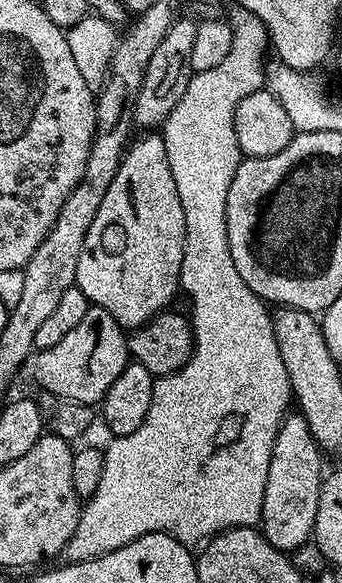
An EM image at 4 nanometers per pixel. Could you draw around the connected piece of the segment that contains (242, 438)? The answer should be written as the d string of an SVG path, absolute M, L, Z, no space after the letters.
M240 16L233 21L235 34L233 35L233 47L229 47L229 55L225 55L225 59L222 63L217 63L217 67L209 67L209 71L192 72L189 87L185 87L185 95L181 95L181 103L177 103L177 107L173 107L169 119L164 121L161 126L165 151L169 155L169 171L173 171L173 183L177 183L177 195L181 195L181 211L185 211L185 251L183 252L179 283L182 292L184 294L187 292L191 296L189 320L191 330L195 333L195 350L191 352L191 357L177 372L155 378L153 403L149 403L149 415L145 415L145 423L141 423L141 427L137 427L137 431L133 431L133 435L116 437L110 442L111 446L106 446L103 454L105 471L101 471L101 483L97 483L97 491L92 497L86 498L79 514L77 531L73 531L73 539L69 539L69 543L65 543L63 548L61 557L67 563L97 559L109 551L125 547L125 543L135 541L146 533L168 533L169 536L177 538L181 544L195 547L195 544L198 546L200 543L206 543L218 533L225 532L226 529L258 526L263 515L265 479L269 475L269 459L273 455L273 443L277 439L279 425L292 408L293 394L289 375L285 371L285 363L281 363L281 351L277 351L277 335L272 314L270 312L267 314L268 306L256 293L249 291L245 279L241 279L241 275L237 275L237 267L233 267L233 255L229 251L229 239L227 238L227 220L225 219L227 192L229 183L233 183L233 175L241 160L237 131L235 130L237 103L241 103L241 99L245 99L245 95L253 95L253 91L264 88L265 60L263 61L263 56L267 51L269 53L266 26L259 29L259 20L255 16Z

